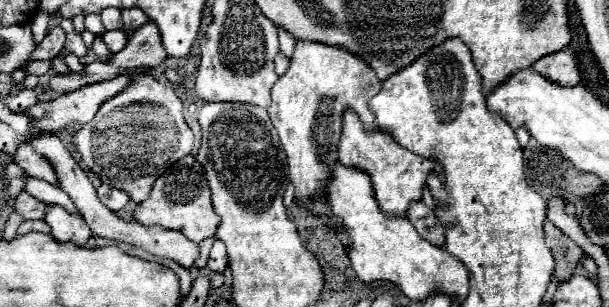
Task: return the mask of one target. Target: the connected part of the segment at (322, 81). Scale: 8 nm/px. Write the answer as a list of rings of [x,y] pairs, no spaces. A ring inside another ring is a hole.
[[[298,41],[286,75],[280,77],[272,87],[272,103],[268,113],[288,155],[288,177],[296,187],[296,205],[304,207],[312,217],[320,219],[328,229],[332,229],[344,247],[348,247],[352,241],[344,233],[342,221],[328,209],[324,191],[328,177],[332,175],[332,165],[338,161],[336,149],[340,143],[344,111],[356,111],[364,129],[376,131],[376,119],[372,117],[372,109],[368,109],[368,99],[380,91],[380,85],[382,83],[378,81],[376,73],[360,57],[352,57],[352,53],[340,47]]]

